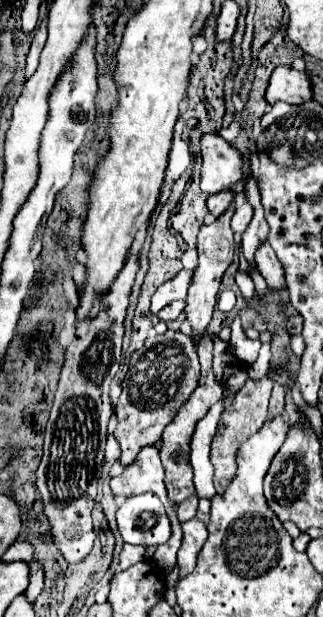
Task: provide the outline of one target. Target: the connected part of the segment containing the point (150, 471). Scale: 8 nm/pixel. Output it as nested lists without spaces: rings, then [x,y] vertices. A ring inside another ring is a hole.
[[[147,446],[139,452],[135,462],[131,462],[121,476],[111,478],[111,490],[115,496],[125,494],[125,496],[135,496],[143,492],[153,492],[161,498],[165,506],[173,506],[167,500],[167,490],[163,484],[165,470],[161,466],[159,458],[159,448]]]

